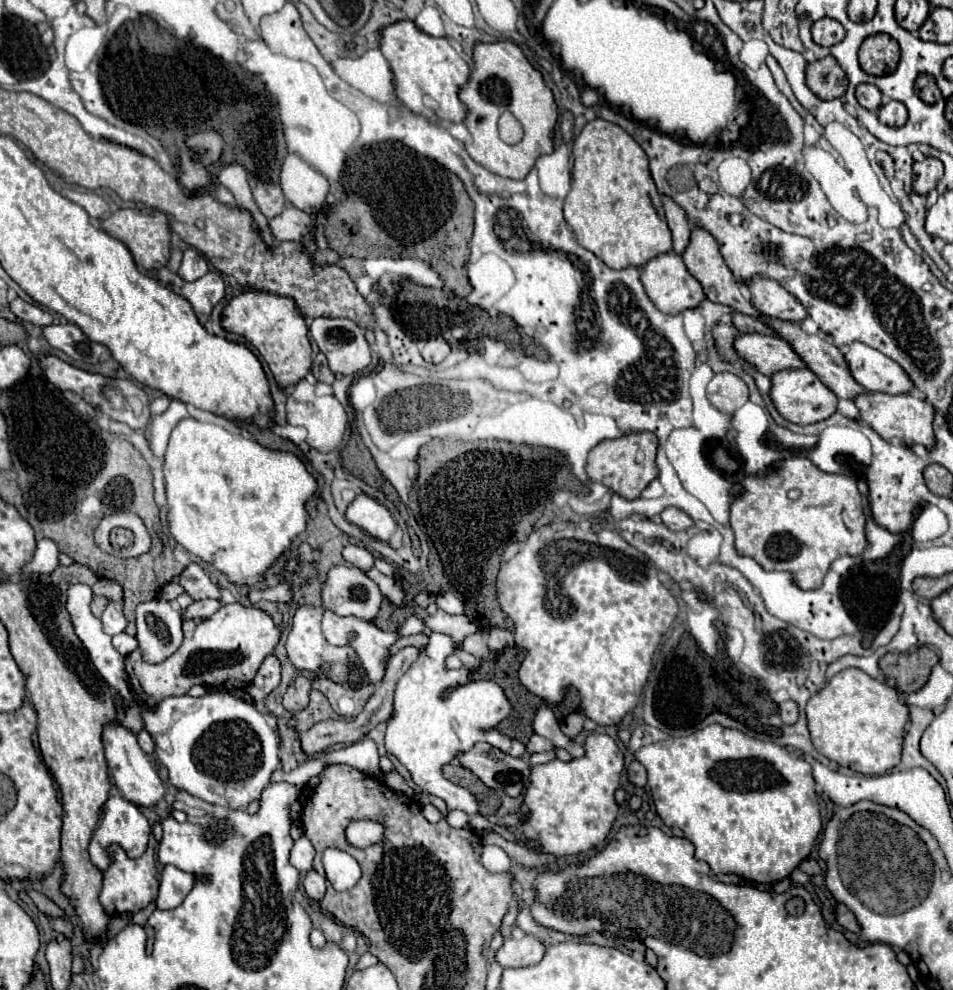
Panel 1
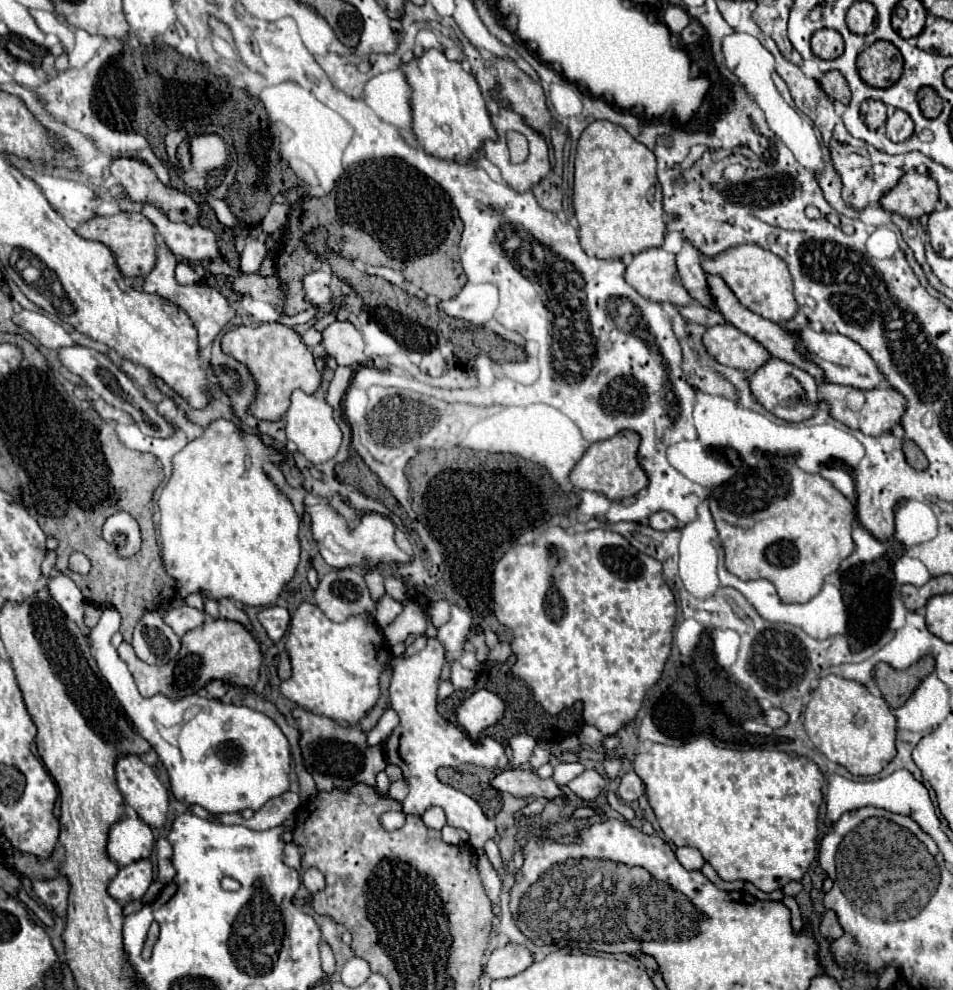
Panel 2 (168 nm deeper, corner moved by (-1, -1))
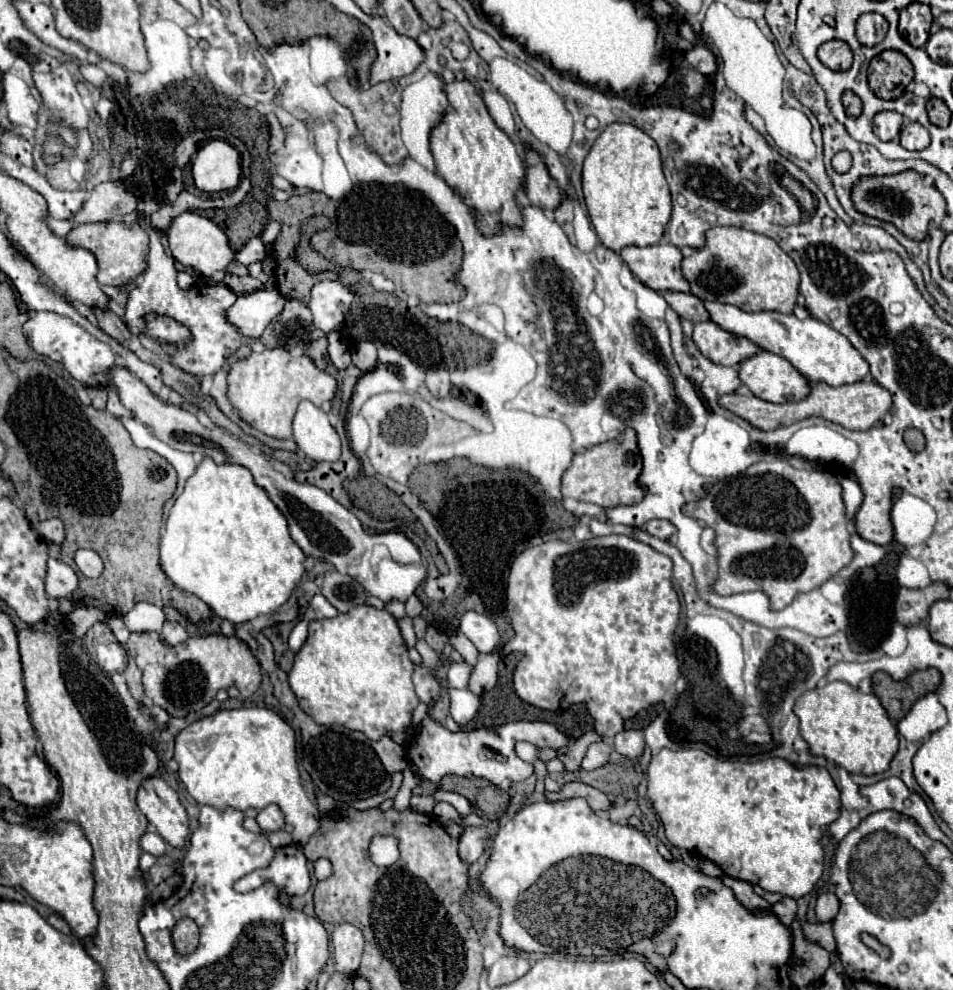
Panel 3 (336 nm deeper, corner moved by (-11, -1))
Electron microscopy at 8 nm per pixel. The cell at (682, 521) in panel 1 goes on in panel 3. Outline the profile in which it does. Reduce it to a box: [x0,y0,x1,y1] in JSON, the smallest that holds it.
[646,519,676,539]

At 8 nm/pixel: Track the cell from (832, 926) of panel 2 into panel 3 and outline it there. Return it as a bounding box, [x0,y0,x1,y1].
[802,923,836,951]

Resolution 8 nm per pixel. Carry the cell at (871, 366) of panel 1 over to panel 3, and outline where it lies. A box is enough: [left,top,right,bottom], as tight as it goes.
[704,301,870,385]

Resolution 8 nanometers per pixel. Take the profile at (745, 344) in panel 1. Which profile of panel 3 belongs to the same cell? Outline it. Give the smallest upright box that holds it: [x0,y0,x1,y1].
[692,321,760,367]

